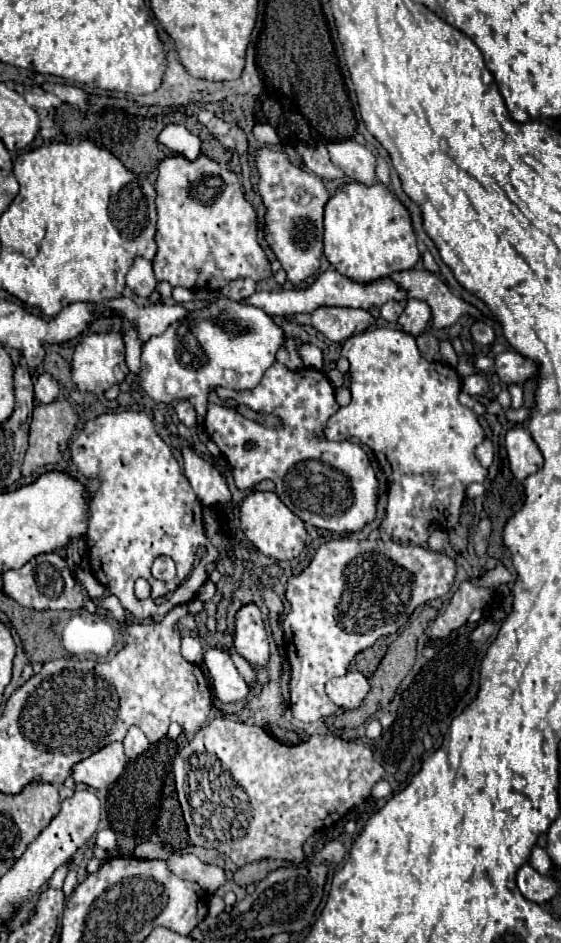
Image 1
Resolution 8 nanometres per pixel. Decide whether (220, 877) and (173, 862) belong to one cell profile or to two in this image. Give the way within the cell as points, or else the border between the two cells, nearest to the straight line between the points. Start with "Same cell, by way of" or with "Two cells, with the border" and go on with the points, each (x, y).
Same cell, by way of (196, 872)

